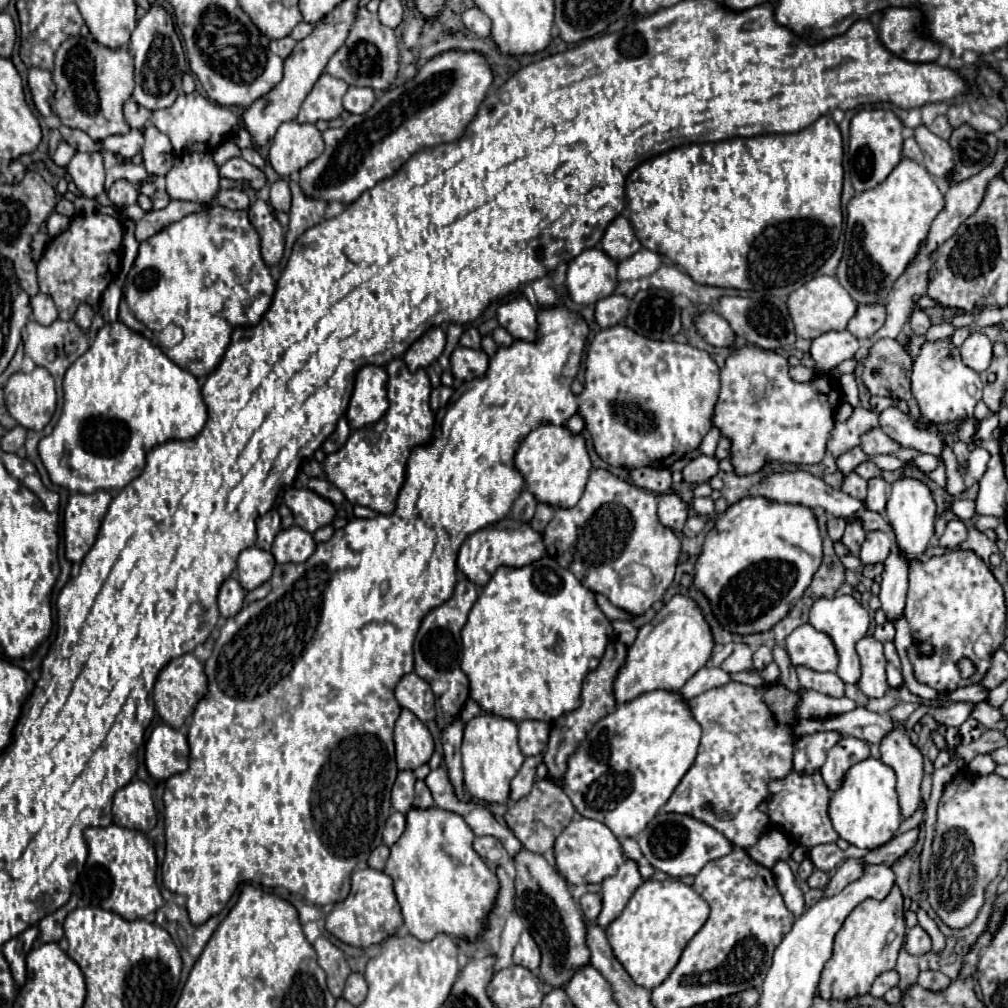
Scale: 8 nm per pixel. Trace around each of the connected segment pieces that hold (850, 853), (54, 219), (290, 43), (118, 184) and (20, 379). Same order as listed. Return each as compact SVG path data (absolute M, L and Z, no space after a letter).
M827 843L827 845L817 845L809 851L809 859L813 861L815 869L829 873L831 869L837 867L837 863L848 858L859 858L869 853L867 849L859 849L850 845L847 850L841 851L835 843Z
M53 213L53 215L49 217L49 221L47 221L47 233L49 233L49 237L59 235L63 229L67 229L67 225L69 225L69 223L71 223L71 219L69 219L69 217L59 215L59 213Z
M283 37L283 39L275 39L275 41L271 41L271 45L269 45L269 49L275 53L275 55L279 55L281 59L287 59L289 55L291 55L291 49L295 47L295 41L291 39L291 37Z
M119 179L115 181L115 185L111 185L111 189L107 189L107 195L115 203L115 207L123 207L137 203L137 195L139 195L137 189L139 185L131 185L131 181L127 179Z
M35 367L31 373L15 373L3 389L5 405L21 427L41 431L51 421L57 407L57 395L53 377L47 369Z

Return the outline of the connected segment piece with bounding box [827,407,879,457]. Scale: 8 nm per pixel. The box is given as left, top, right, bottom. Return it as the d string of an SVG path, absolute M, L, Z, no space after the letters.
M855 407L855 413L847 419L847 421L837 421L833 431L831 431L831 437L827 441L827 449L837 457L841 455L843 451L859 445L859 437L871 429L871 427L877 427L877 415L869 409L863 409L863 407Z

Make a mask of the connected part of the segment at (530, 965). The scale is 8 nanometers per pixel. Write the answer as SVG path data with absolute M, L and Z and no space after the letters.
M523 931L519 943L515 945L513 963L521 965L521 967L525 967L525 969L529 969L529 971L535 973L539 969L539 961L541 961L541 953L539 953L537 943L529 935L529 931Z

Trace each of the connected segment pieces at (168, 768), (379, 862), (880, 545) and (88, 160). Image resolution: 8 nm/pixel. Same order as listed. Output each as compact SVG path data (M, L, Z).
M157 725L145 745L145 763L151 777L165 781L187 769L187 737L169 725Z
M387 845L377 847L377 849L371 853L371 857L369 857L369 867L373 867L373 869L381 871L381 869L385 867L387 857L389 857L389 847L387 847Z
M871 531L867 533L863 545L861 545L861 553L859 553L859 559L865 563L865 565L875 565L875 563L883 563L889 553L891 553L891 545L893 545L893 539L889 533L885 531Z
M77 151L67 165L67 173L71 175L73 183L85 197L93 199L103 191L105 169L103 169L103 155L99 151L95 153Z

